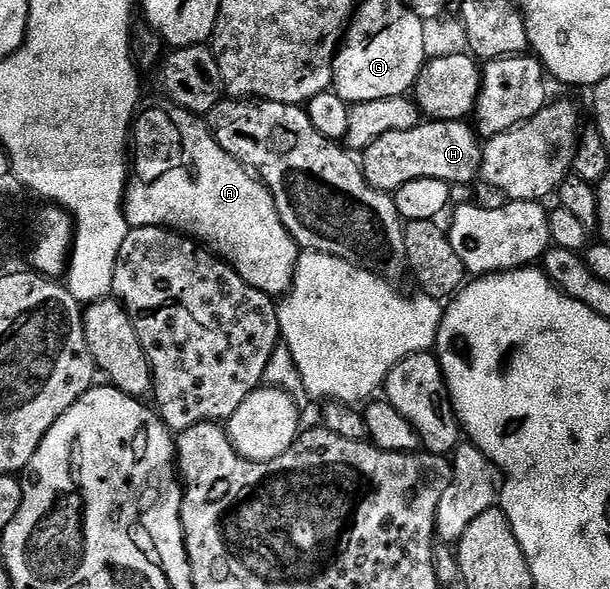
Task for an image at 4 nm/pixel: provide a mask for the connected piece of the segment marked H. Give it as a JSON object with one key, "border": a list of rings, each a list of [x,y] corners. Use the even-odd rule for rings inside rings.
{"border":[[[430,119],[411,130],[391,130],[391,134],[383,134],[383,138],[371,142],[371,146],[360,153],[359,163],[370,186],[396,194],[407,182],[415,182],[415,178],[435,178],[451,186],[476,181],[481,175],[482,151],[482,141],[472,123]]]}

